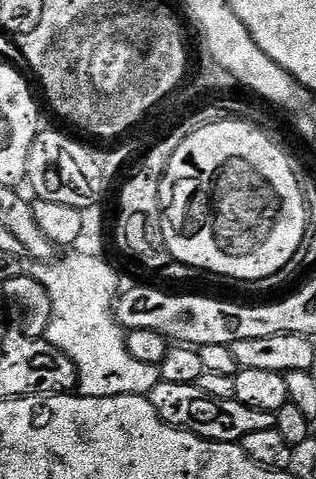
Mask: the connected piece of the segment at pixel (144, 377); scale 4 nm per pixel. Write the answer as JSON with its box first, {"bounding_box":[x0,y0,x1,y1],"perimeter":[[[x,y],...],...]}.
{"bounding_box":[26,252,162,397],"perimeter":[[[75,252],[65,254],[68,255],[64,259],[32,262],[26,268],[28,276],[45,286],[52,301],[52,319],[46,340],[70,356],[76,369],[76,385],[83,397],[147,396],[154,384],[162,381],[160,367],[134,360],[130,348],[126,348],[126,331],[116,319],[116,299],[121,286],[115,268],[104,262],[103,257],[82,256]]]}

